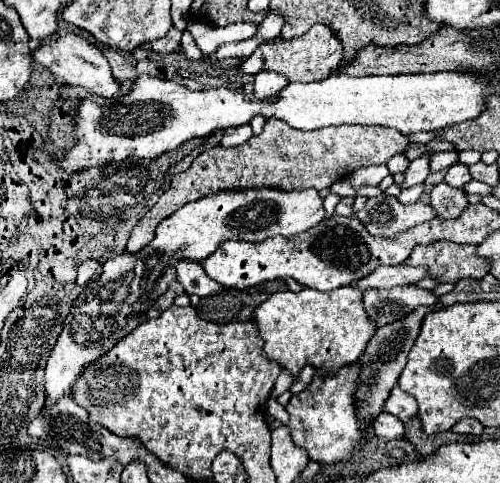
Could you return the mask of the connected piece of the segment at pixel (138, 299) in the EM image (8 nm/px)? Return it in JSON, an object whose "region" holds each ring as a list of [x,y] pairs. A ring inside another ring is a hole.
{"region":[[[248,189],[248,191],[222,191],[216,195],[208,195],[202,197],[194,203],[186,203],[184,207],[180,207],[176,213],[172,213],[170,217],[166,217],[154,231],[154,239],[140,249],[138,253],[120,253],[110,257],[104,263],[104,273],[96,279],[92,279],[84,291],[78,295],[78,299],[74,301],[66,321],[64,321],[64,329],[54,345],[54,349],[50,351],[48,357],[48,365],[46,365],[46,397],[50,401],[56,401],[58,397],[70,395],[70,385],[74,385],[78,373],[82,373],[82,369],[94,361],[94,357],[100,357],[102,353],[110,351],[122,337],[126,337],[132,329],[136,329],[136,325],[140,323],[142,315],[154,305],[154,301],[166,293],[170,279],[172,279],[172,267],[176,261],[182,259],[192,259],[192,261],[204,261],[208,255],[212,255],[220,243],[230,241],[230,239],[238,239],[238,241],[250,241],[250,243],[260,243],[268,237],[276,237],[276,235],[298,235],[308,231],[310,227],[318,225],[324,219],[324,207],[322,207],[322,197],[318,195],[316,189],[302,189],[302,191],[278,191],[278,189]]]}

